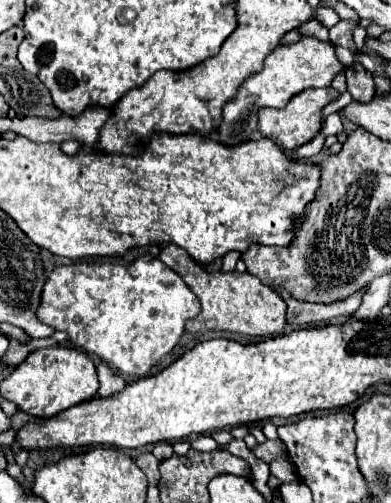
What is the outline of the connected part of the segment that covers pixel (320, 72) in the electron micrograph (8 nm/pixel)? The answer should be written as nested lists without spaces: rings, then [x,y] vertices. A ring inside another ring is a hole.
[[[303,36],[295,44],[279,44],[267,60],[265,68],[247,78],[245,84],[241,86],[239,94],[229,100],[223,108],[223,122],[219,126],[221,132],[221,142],[235,146],[251,138],[251,134],[257,130],[257,110],[261,106],[271,106],[271,108],[283,108],[287,100],[307,88],[329,88],[333,78],[343,72],[345,66],[339,62],[335,46],[331,42],[323,44],[321,40],[315,40],[311,36]]]

